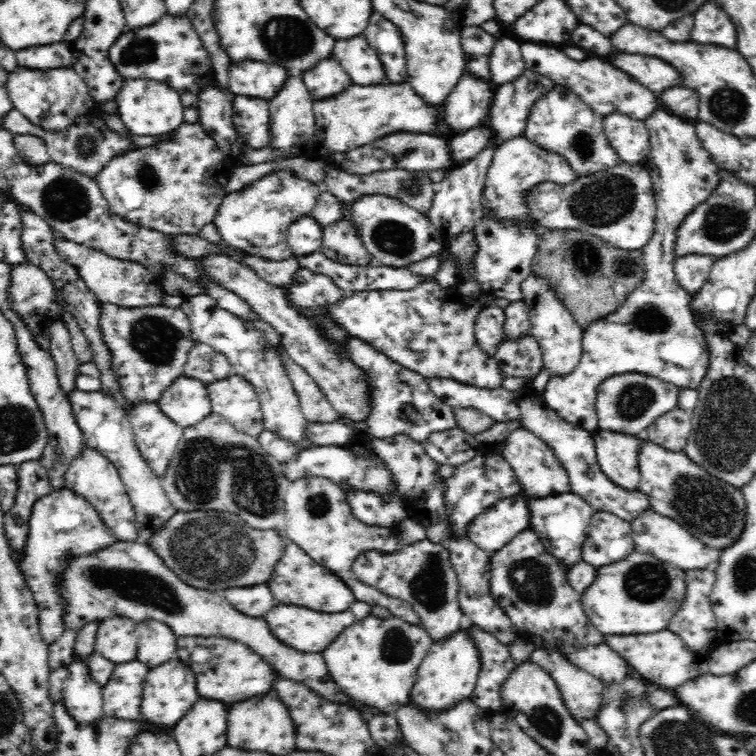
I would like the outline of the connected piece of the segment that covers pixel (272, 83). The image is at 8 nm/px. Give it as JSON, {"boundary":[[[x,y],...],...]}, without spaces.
{"boundary":[[[232,63],[229,68],[229,90],[235,95],[269,101],[278,94],[288,77],[287,68],[274,63]]]}

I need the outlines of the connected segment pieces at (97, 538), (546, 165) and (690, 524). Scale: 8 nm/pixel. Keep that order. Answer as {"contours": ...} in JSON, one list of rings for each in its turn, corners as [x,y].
{"contours":[[[[70,489],[54,490],[34,502],[28,520],[28,538],[17,553],[17,563],[38,608],[39,629],[46,644],[52,644],[64,632],[64,599],[58,595],[58,574],[68,566],[68,558],[90,554],[116,542],[98,511],[83,496]]],[[[524,135],[503,142],[498,141],[484,188],[484,204],[487,210],[485,218],[488,218],[490,212],[494,219],[518,219],[533,224],[525,195],[539,183],[548,181],[558,185],[571,184],[578,177],[579,175],[574,173],[570,163],[561,154],[534,144]]],[[[646,440],[640,452],[639,469],[639,489],[648,495],[651,508],[681,524],[704,544],[724,549],[742,534],[746,503],[741,489],[714,478],[682,451],[670,452]]]]}

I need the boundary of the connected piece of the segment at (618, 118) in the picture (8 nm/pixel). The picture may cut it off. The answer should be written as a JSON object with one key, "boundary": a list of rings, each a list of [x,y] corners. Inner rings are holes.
{"boundary":[[[613,112],[603,118],[603,131],[624,163],[643,164],[648,158],[650,137],[647,126],[641,120]]]}

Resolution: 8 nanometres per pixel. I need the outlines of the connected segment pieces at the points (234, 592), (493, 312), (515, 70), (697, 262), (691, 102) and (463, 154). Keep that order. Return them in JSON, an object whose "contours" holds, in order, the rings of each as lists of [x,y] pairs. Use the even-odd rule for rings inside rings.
{"contours":[[[[267,584],[244,588],[227,588],[220,592],[232,606],[246,616],[264,616],[276,606],[276,600]]],[[[496,306],[484,307],[478,314],[474,330],[478,346],[494,357],[498,344],[506,337],[503,309]]],[[[498,37],[490,52],[490,82],[495,86],[512,82],[522,74],[525,67],[522,54],[516,50],[516,42],[510,38]]],[[[712,255],[679,256],[673,264],[676,280],[689,293],[697,292],[704,286],[712,265],[716,261],[717,258]]],[[[679,84],[672,88],[666,88],[657,95],[664,110],[690,122],[696,121],[699,113],[699,98],[696,91]]],[[[488,124],[471,128],[470,130],[458,133],[452,140],[447,140],[451,157],[456,165],[472,160],[482,152],[492,140],[497,141],[492,128]]]]}

